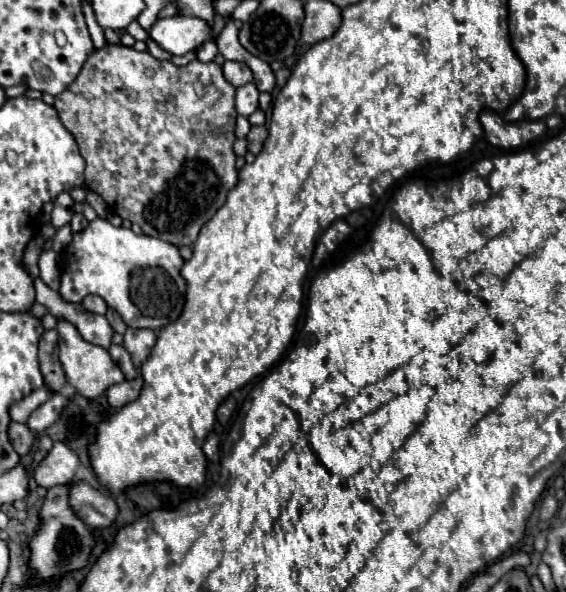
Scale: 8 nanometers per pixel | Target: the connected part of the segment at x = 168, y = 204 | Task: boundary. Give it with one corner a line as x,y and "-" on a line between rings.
108,43
86,59
80,75
60,95
56,111
64,127
74,135
86,161
86,187
98,193
122,219
136,223
150,237
176,247
192,245
204,223
224,205
226,193
236,185
234,143
234,87
224,79
222,67
190,61
184,67
160,61
148,51

